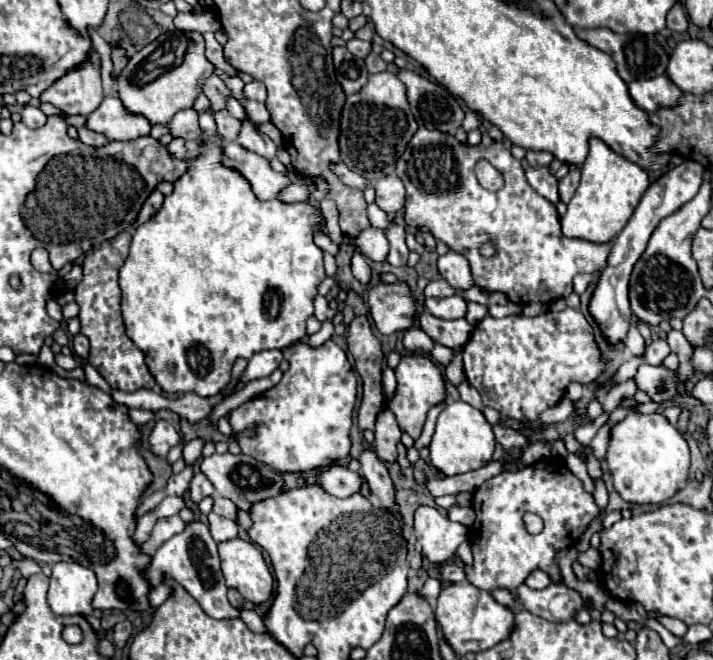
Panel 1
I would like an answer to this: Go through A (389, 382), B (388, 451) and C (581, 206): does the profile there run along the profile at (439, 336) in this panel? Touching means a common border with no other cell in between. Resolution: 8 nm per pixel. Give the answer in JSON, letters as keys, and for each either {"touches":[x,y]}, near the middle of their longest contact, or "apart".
{"A":"apart","B":"apart","C":"apart"}

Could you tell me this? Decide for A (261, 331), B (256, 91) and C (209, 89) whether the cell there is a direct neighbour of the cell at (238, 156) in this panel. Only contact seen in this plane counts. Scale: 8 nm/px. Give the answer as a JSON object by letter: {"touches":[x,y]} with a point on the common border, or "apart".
{"A":{"touches":[243,176]},"B":"apart","C":"apart"}

